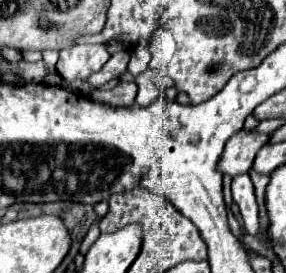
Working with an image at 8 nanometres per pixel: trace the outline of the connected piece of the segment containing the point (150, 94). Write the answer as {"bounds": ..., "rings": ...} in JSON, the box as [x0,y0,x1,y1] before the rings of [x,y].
{"bounds":[134,71,162,107],"rings":[[[146,71],[142,75],[138,75],[134,79],[134,83],[138,85],[138,97],[136,97],[136,103],[142,105],[142,107],[148,107],[150,103],[156,101],[156,97],[160,99],[162,97],[162,89],[154,83],[154,73],[152,71]]]}

